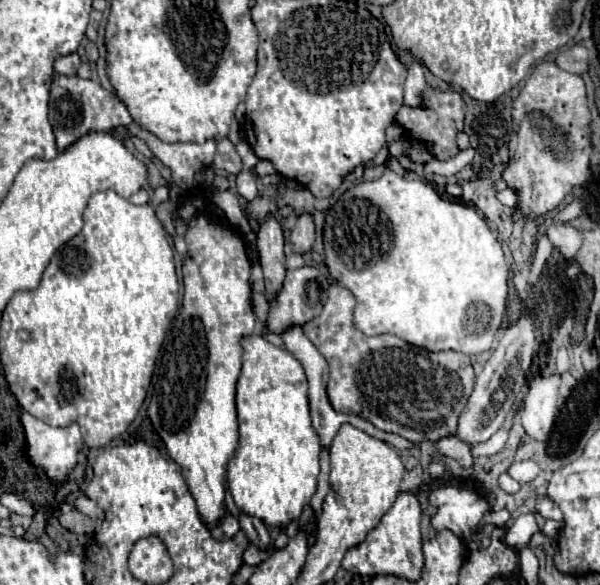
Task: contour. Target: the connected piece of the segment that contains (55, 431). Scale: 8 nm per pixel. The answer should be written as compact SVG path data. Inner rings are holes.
M23 412L23 428L27 432L27 452L49 478L61 482L75 468L81 452L81 432L77 424L67 428L51 428L31 414Z

